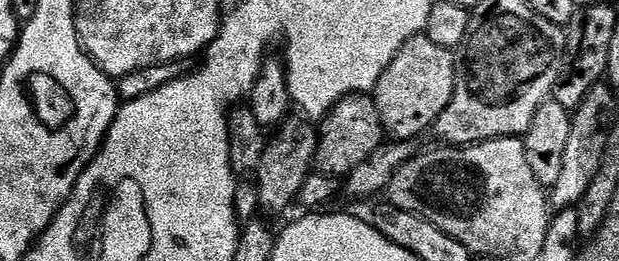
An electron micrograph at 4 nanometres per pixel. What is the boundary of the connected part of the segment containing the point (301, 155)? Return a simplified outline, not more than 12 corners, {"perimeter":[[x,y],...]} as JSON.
{"perimeter":[[288,118],[257,172],[259,206],[281,214],[315,167],[320,132]]}

